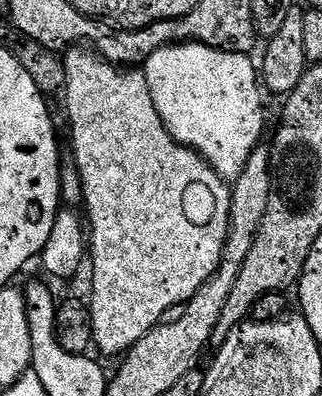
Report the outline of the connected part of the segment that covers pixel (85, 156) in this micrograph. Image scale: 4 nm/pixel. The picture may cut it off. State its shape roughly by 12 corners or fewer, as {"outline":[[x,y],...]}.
{"outline":[[67,49],[94,346],[217,272],[230,195],[145,73]]}

